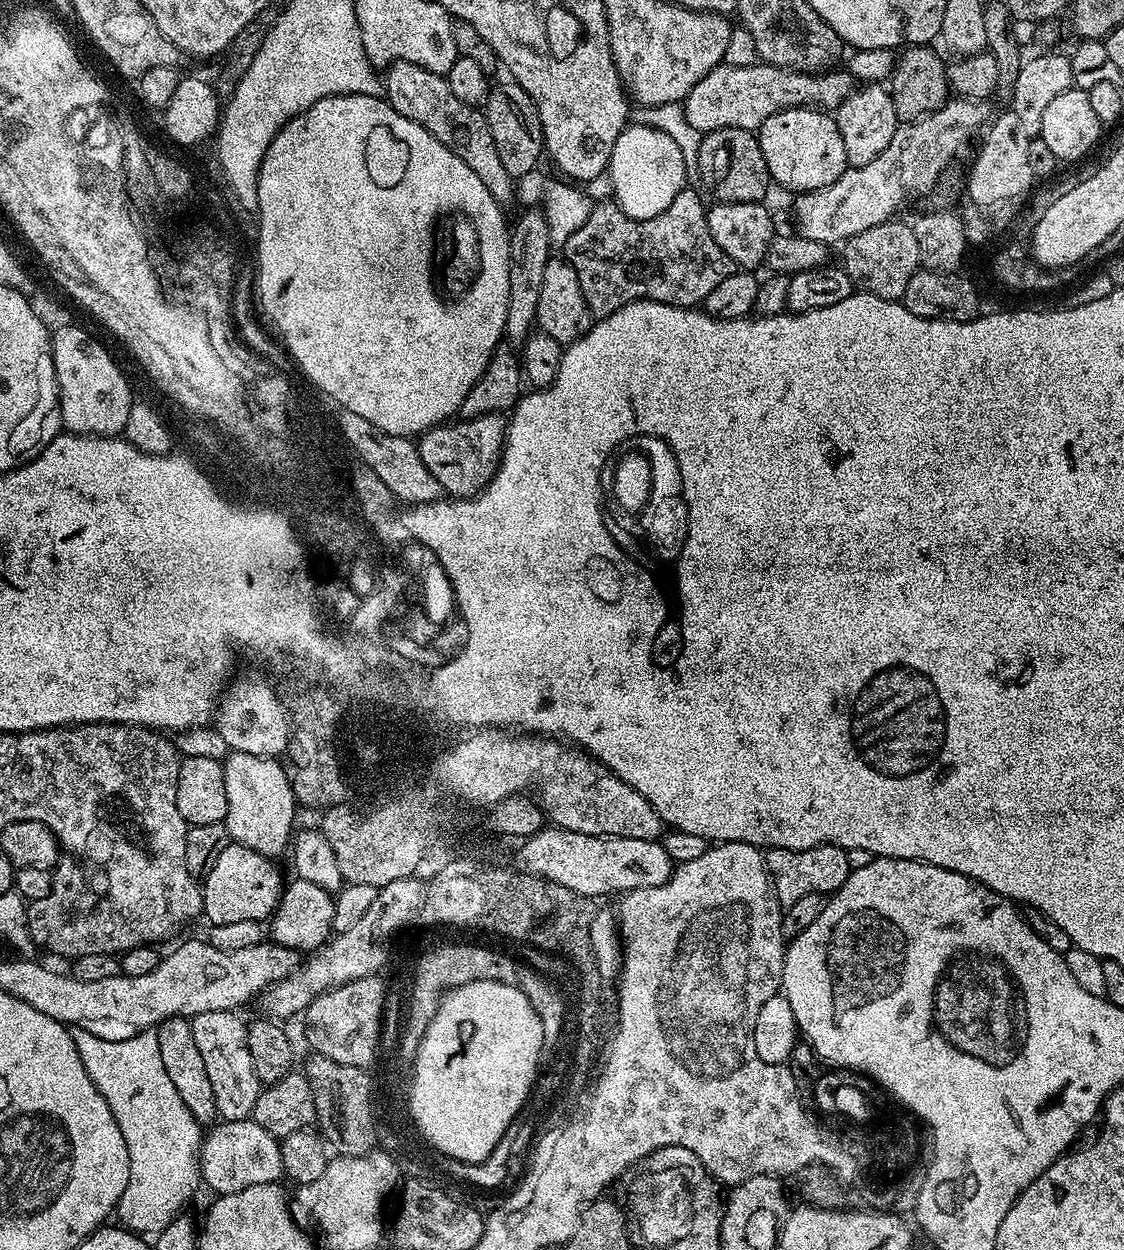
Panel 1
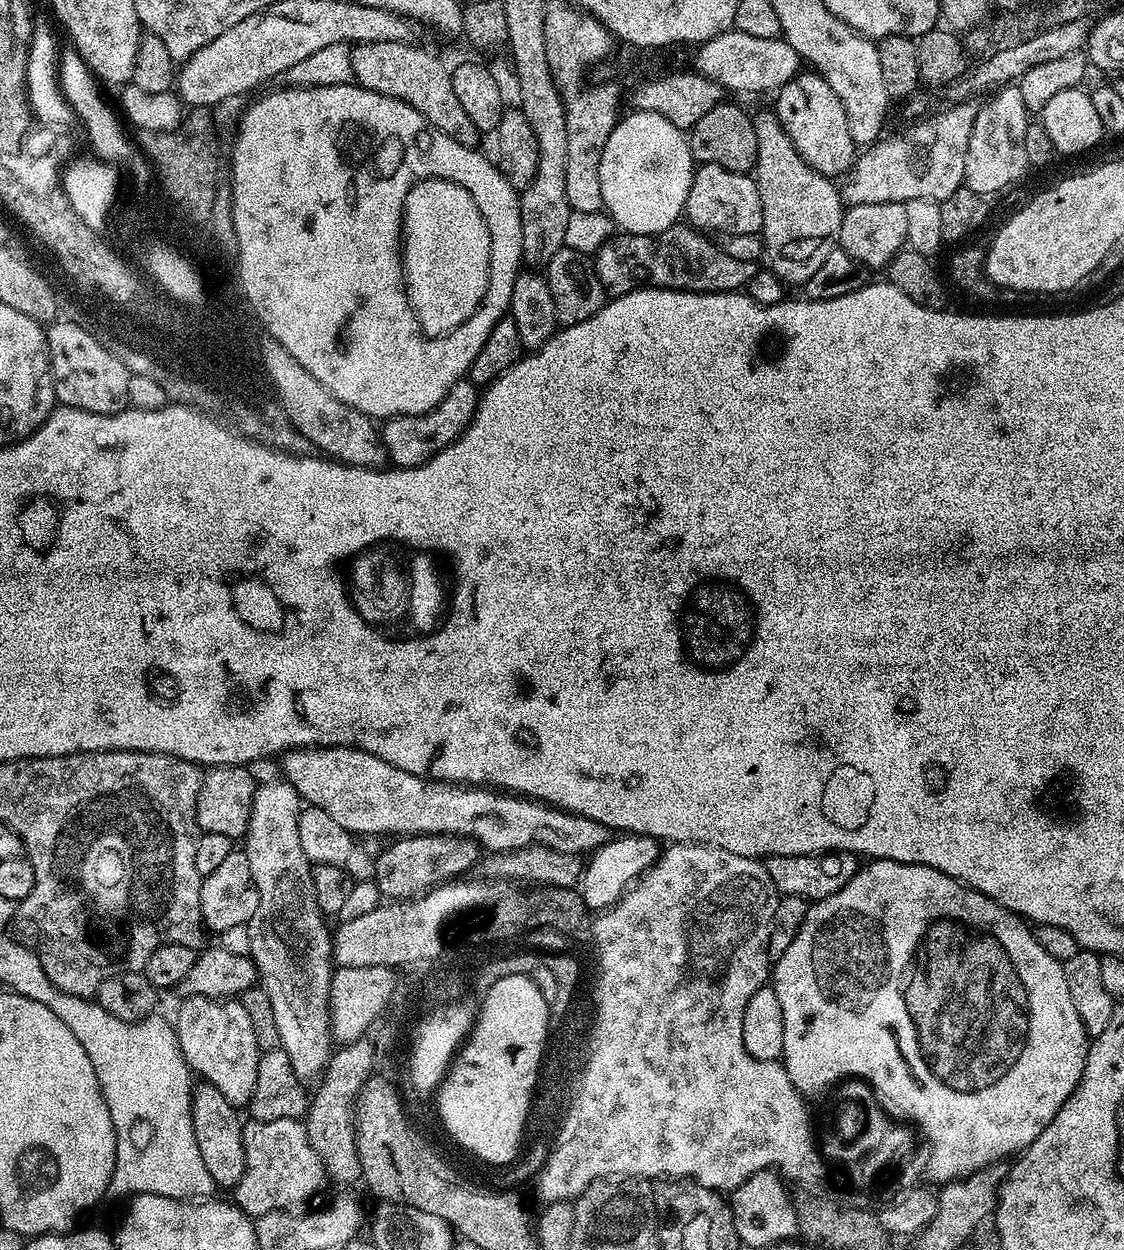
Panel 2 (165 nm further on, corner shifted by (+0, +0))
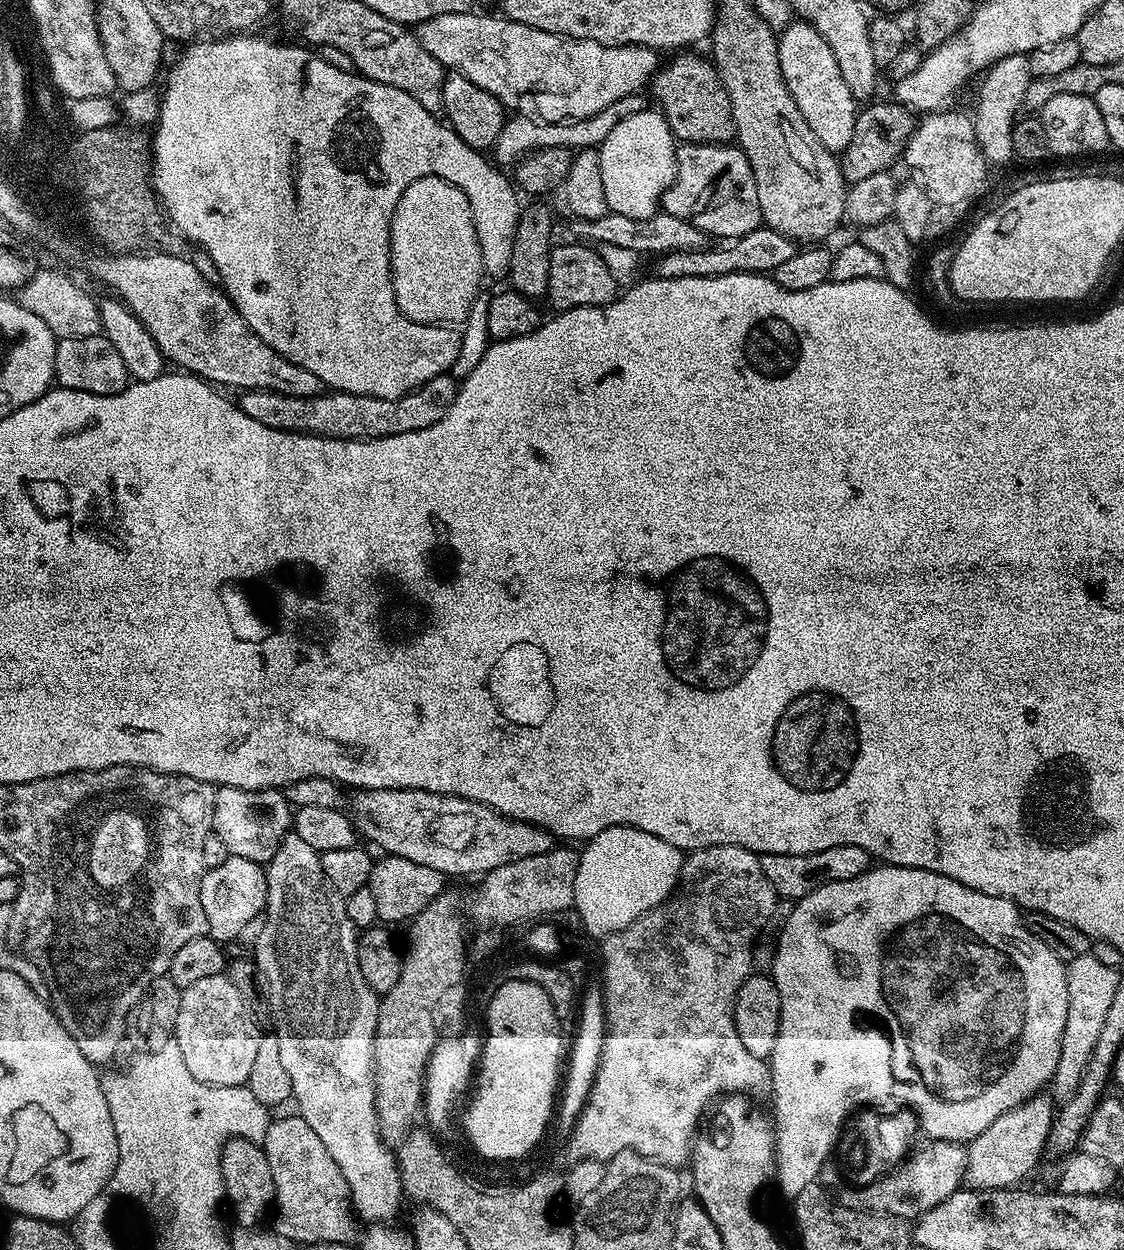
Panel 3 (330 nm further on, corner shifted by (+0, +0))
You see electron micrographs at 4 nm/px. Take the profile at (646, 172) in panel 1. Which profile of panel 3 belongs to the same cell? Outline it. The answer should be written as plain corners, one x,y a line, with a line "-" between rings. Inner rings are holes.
645,108
618,122
598,149
609,211
636,219
659,212
664,192
676,177
676,150
675,136
657,109

